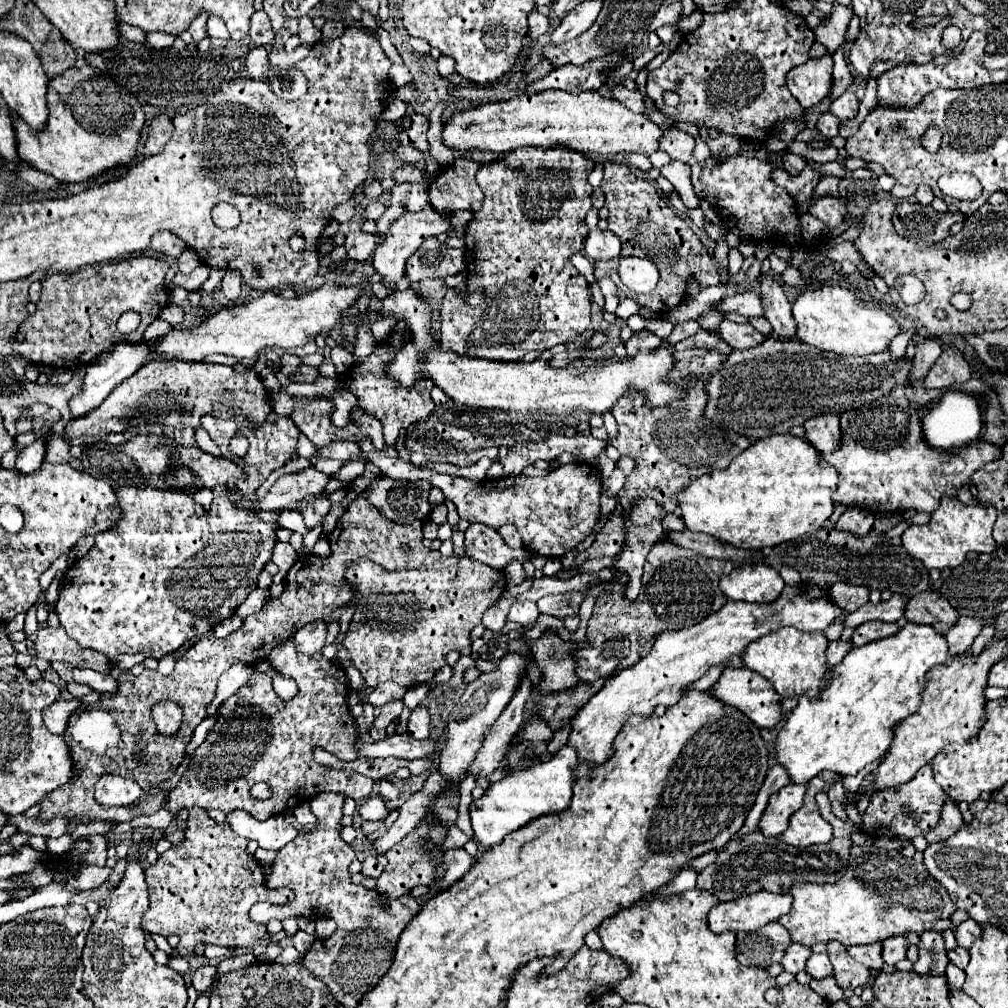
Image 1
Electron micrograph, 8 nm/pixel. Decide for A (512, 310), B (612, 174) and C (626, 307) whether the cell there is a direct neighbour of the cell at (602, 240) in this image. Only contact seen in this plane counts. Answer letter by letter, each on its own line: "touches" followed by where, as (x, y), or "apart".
A: touches (584, 240)
B: touches (620, 247)
C: apart

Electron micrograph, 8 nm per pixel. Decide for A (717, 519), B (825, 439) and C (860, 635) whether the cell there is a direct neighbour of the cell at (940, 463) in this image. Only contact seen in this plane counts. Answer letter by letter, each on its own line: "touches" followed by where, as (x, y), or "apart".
A: touches (837, 475)
B: touches (839, 439)
C: apart

